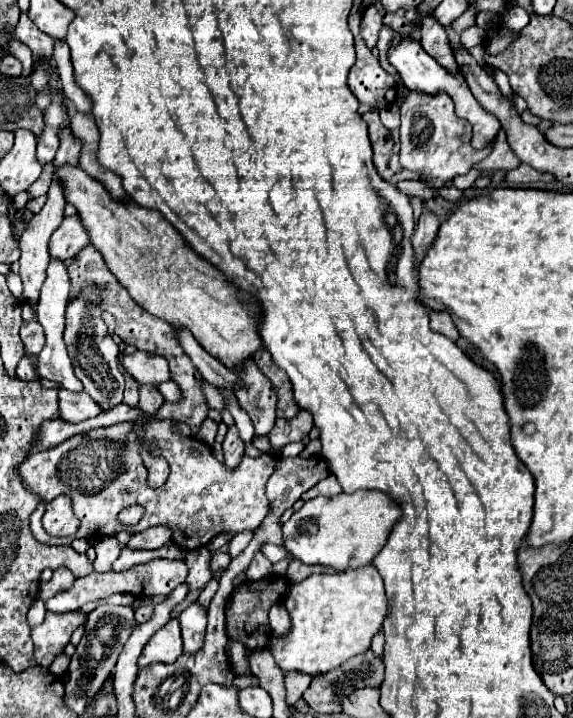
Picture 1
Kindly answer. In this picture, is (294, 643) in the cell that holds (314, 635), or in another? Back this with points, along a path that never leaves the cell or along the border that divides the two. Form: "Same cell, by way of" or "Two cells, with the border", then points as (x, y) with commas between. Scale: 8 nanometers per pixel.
Same cell, by way of (304, 643)

